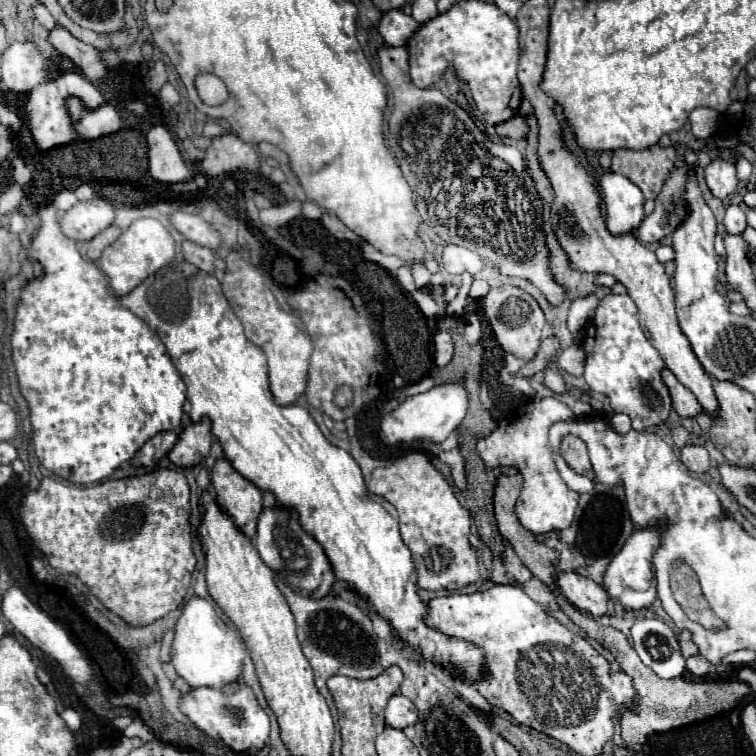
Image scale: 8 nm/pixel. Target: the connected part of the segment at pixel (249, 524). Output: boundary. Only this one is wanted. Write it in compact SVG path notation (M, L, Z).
M227 459L215 463L211 483L221 509L233 519L243 535L253 539L259 513L263 511L263 493L251 481L241 477Z

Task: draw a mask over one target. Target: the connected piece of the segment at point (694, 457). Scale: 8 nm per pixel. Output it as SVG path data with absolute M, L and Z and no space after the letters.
M685 445L681 449L681 461L687 465L689 471L693 473L705 473L709 471L711 467L711 461L709 461L709 453L703 445Z

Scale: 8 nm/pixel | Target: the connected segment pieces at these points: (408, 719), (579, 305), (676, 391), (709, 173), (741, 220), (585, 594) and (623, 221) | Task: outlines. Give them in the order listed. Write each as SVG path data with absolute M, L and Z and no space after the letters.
M393 695L385 707L385 721L391 727L405 729L417 721L417 709L407 697Z
M587 295L587 297L575 299L571 303L567 327L572 334L580 334L583 327L591 322L597 303L599 303L599 299L595 295Z
M669 369L661 371L661 379L663 379L663 383L669 389L669 395L671 395L671 401L673 401L673 409L681 417L695 417L699 411L703 411L699 401L695 399L695 395L683 383L679 383L677 377Z
M711 161L711 165L705 167L705 181L713 197L725 199L731 193L735 193L739 181L735 175L735 163L733 161Z
M729 205L727 211L725 211L723 225L725 225L725 231L727 231L729 235L741 235L743 229L747 227L745 211L743 211L739 205Z
M559 573L557 585L559 585L559 591L567 597L567 601L577 609L587 611L595 617L605 615L609 597L603 585L597 585L595 581L579 573Z
M603 173L599 193L605 203L605 223L613 235L633 233L645 217L643 193L619 173Z

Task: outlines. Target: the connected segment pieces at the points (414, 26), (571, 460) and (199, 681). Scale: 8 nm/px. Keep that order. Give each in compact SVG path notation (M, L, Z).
M391 9L381 15L377 29L387 45L399 47L407 45L409 37L419 29L419 23L411 15L405 15L401 9Z
M565 435L561 439L561 447L559 447L561 455L565 457L565 461L577 469L579 473L585 473L589 475L591 479L595 479L593 475L593 467L591 467L591 461L589 461L589 455L587 455L587 445L583 439L575 437L575 435Z
M191 595L175 621L175 639L171 649L171 663L175 671L187 681L189 687L223 687L241 677L243 657L245 651L241 647L239 635L223 623L207 599Z

